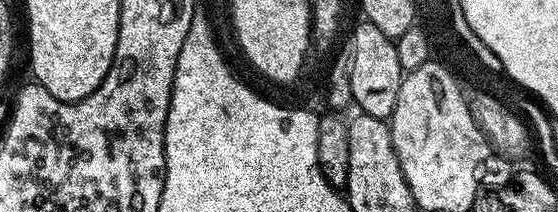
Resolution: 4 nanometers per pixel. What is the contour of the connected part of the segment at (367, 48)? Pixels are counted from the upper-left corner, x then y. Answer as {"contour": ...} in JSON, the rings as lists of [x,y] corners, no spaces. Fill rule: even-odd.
{"contour":[[[359,22],[350,36],[348,51],[350,53],[348,73],[351,78],[351,98],[358,108],[357,111],[364,116],[389,121],[404,77],[400,58],[396,58],[394,41],[381,32],[380,26]]]}

